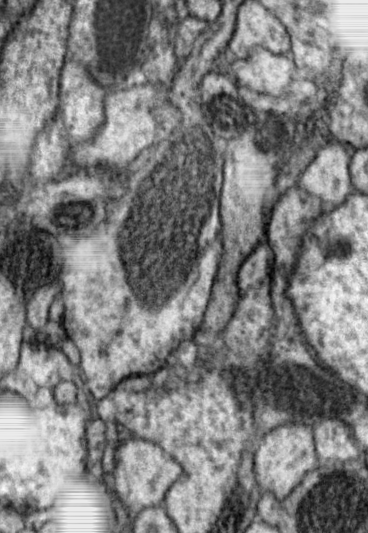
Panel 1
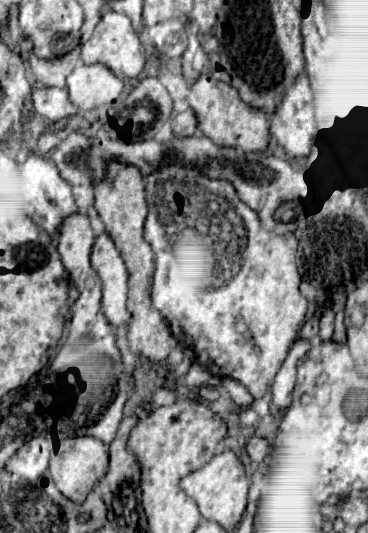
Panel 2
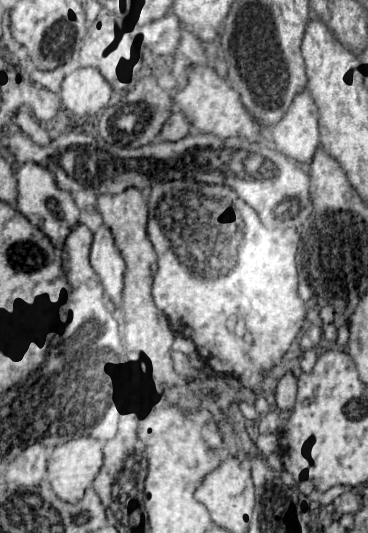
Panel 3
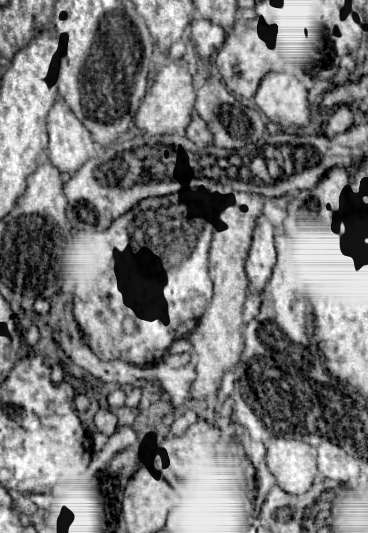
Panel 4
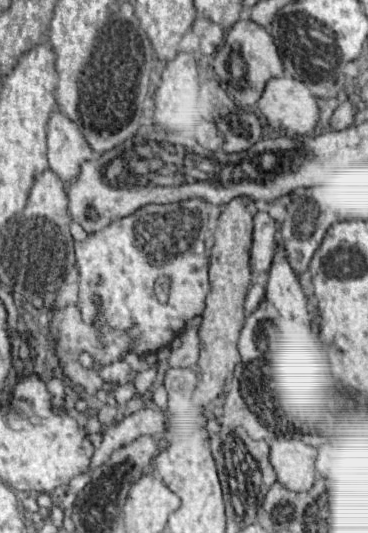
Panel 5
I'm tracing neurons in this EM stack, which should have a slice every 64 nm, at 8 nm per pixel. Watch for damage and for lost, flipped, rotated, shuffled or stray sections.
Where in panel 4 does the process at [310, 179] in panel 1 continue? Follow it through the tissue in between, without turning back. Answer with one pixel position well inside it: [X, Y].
[314, 211]

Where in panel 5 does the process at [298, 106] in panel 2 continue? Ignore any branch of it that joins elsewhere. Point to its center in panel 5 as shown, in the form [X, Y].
[68, 149]

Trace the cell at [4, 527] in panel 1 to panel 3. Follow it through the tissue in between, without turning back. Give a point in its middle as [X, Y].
[348, 503]

